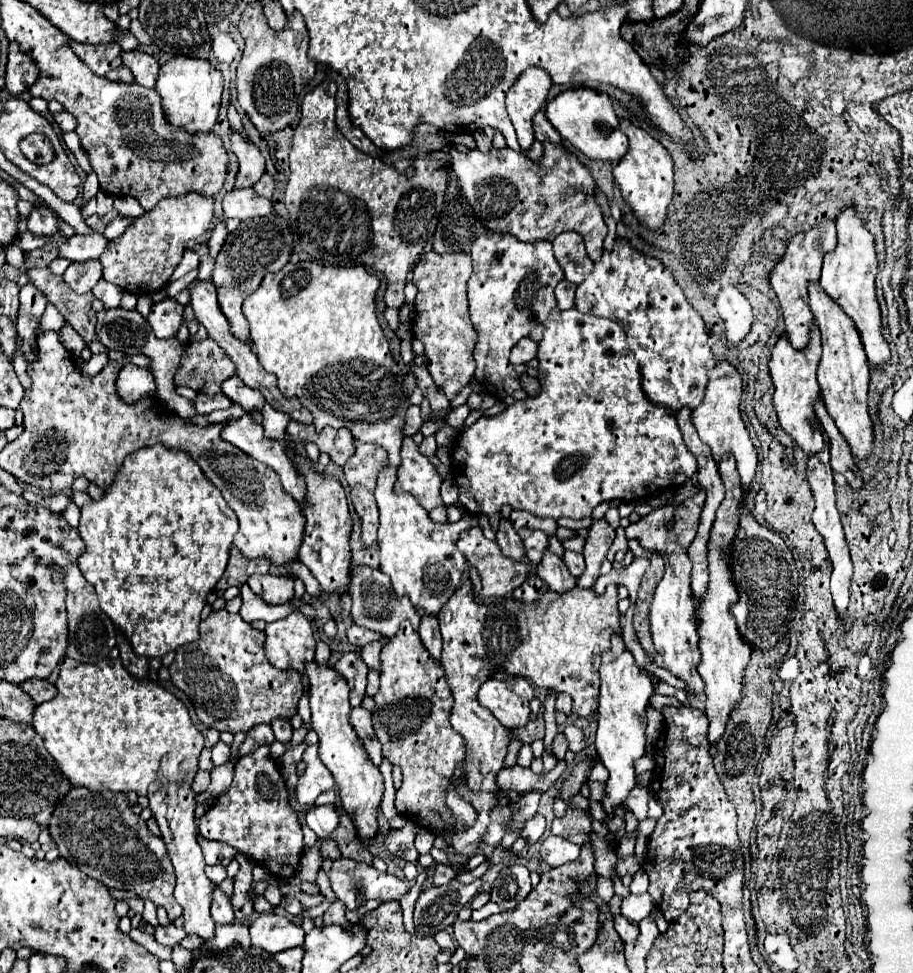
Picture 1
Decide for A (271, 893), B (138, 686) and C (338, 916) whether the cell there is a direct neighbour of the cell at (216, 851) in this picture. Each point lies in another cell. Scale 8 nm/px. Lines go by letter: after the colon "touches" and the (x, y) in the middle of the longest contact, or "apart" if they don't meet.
A: apart
B: touches (200, 848)
C: apart

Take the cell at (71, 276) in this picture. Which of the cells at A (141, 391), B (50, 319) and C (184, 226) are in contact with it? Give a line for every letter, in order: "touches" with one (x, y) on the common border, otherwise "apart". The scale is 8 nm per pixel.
A: apart
B: apart
C: touches (101, 268)

